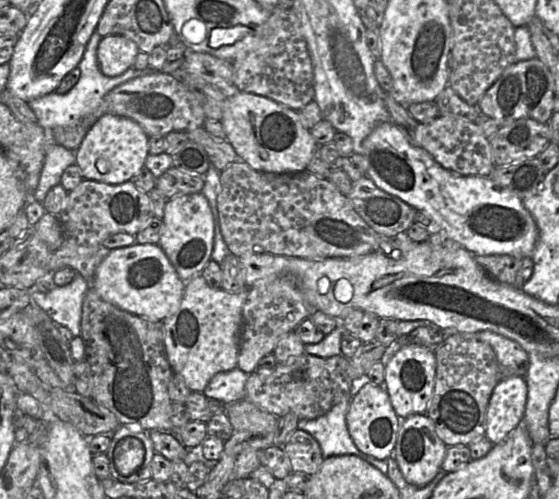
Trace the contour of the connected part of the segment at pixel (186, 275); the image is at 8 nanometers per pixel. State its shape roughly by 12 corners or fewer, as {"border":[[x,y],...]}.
{"border":[[202,192],[166,201],[159,240],[185,282],[211,259]]}

